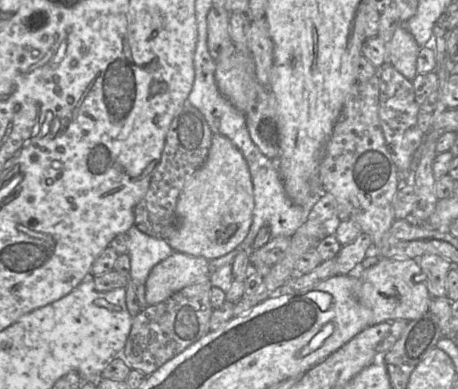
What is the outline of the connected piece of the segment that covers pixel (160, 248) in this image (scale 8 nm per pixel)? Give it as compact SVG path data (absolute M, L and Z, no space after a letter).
M134 224L126 232L129 236L129 279L136 285L140 311L150 305L146 302L146 280L152 268L174 253L165 239L151 237Z

